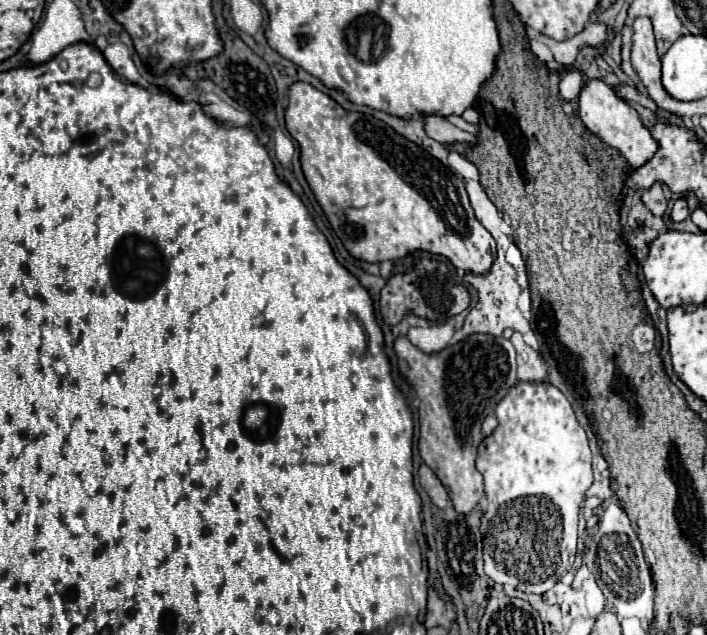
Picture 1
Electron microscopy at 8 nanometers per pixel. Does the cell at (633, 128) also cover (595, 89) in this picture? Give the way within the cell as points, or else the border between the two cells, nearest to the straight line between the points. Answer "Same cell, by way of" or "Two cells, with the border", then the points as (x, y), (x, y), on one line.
Same cell, by way of (614, 109)

